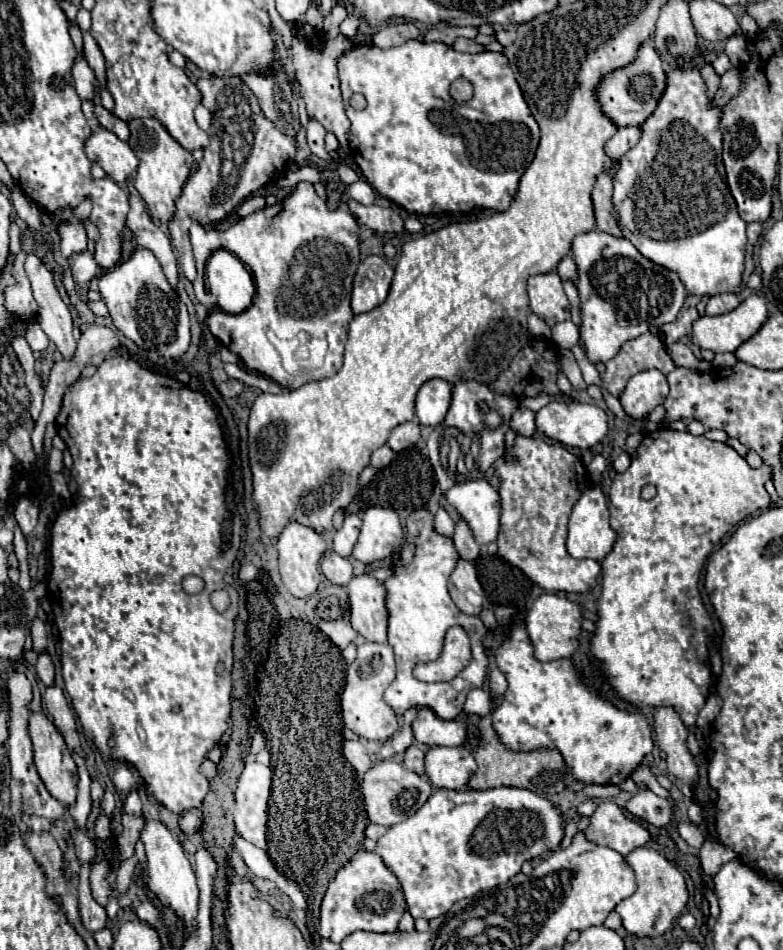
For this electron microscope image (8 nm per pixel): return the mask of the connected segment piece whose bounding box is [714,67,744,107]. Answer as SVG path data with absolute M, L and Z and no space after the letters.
M736 67L728 69L728 71L722 75L722 79L720 79L720 89L718 89L718 93L716 93L714 105L724 107L734 95L738 95L738 91L742 89L742 85L744 85L744 83L742 83L740 71L738 71Z

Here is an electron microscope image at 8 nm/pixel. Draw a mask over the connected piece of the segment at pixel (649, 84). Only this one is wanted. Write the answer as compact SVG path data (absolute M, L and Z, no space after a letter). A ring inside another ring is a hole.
M646 41L646 43L642 43L642 47L638 47L638 55L634 57L634 63L628 63L626 67L620 67L618 71L610 71L610 75L606 75L598 81L596 99L600 103L602 113L616 127L642 125L656 109L656 103L664 91L664 81L666 81L666 75L664 75L660 55Z

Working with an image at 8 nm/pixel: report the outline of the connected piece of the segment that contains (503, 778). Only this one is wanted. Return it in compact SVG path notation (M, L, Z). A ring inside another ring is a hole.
M490 717L480 719L478 723L480 729L480 745L474 753L474 759L478 763L478 771L470 777L468 789L484 791L492 787L518 787L518 789L528 789L538 795L554 795L558 791L564 791L572 781L568 767L564 765L562 757L558 751L542 749L542 751L532 751L532 753L512 753L508 751L496 737Z

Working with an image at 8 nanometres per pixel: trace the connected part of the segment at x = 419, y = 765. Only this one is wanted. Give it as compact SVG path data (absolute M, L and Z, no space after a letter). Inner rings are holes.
M410 745L404 753L404 767L408 767L418 775L424 775L424 753L418 747Z

